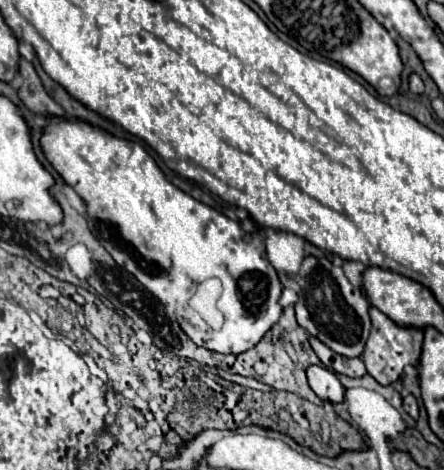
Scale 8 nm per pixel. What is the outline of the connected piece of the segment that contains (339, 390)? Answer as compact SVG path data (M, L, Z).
M308 365L306 369L306 377L308 383L312 387L312 391L322 399L322 401L330 401L330 403L342 403L344 401L344 387L338 381L336 373L330 369L324 369L322 365Z

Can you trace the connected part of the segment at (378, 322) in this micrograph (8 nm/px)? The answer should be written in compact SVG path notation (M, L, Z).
M370 305L370 317L372 317L372 331L366 341L366 349L362 353L362 361L366 365L366 371L380 383L380 385L390 385L394 383L400 375L404 365L416 365L422 353L422 329L416 327L400 327L396 325L390 317L386 317L380 309Z

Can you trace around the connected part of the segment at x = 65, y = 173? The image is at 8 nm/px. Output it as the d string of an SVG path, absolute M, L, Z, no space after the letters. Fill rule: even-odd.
M48 115L48 125L42 131L40 147L60 177L84 199L86 221L92 235L120 267L132 273L164 305L166 315L178 321L184 333L196 345L218 353L244 353L252 349L280 319L282 307L278 299L282 295L282 283L264 253L264 239L260 235L256 239L256 233L246 233L240 223L228 219L226 215L196 201L172 185L140 143L116 137L80 119ZM198 275L208 275L208 279L222 279L224 291L218 299L218 311L222 313L220 323L210 325L198 311L192 311L188 305L196 293L194 287L198 281L204 281Z

